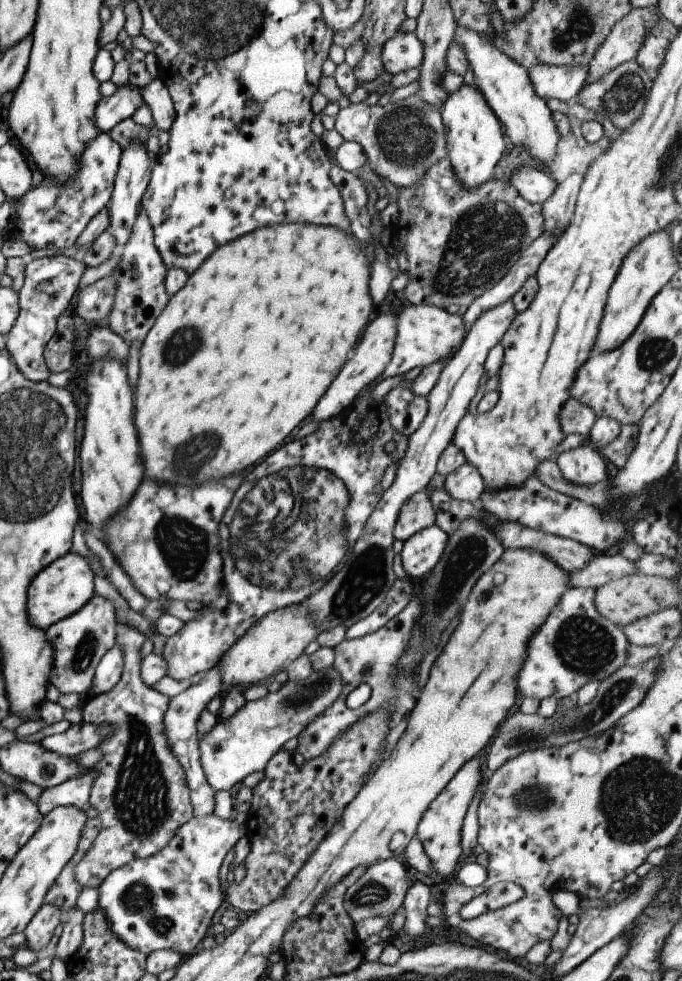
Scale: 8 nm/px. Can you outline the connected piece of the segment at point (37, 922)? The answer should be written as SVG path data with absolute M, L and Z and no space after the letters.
M43 905L23 931L27 948L34 952L44 950L50 944L54 930L60 924L61 910L53 905Z

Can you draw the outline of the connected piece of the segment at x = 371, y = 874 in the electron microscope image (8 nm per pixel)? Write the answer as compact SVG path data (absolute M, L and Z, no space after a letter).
M390 858L370 865L366 873L348 888L344 898L344 909L349 913L354 924L373 917L392 919L411 886L414 872L400 858Z

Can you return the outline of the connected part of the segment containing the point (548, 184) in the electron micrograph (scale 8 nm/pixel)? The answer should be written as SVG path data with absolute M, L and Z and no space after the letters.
M519 167L511 173L511 186L531 204L542 205L553 196L559 186L556 180L546 171L538 171L531 167Z

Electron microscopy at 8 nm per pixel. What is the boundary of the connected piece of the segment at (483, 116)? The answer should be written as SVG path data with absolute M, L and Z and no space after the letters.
M465 84L449 94L441 108L441 118L445 129L447 160L460 187L475 190L483 186L494 176L496 164L506 149L499 119L475 86Z

